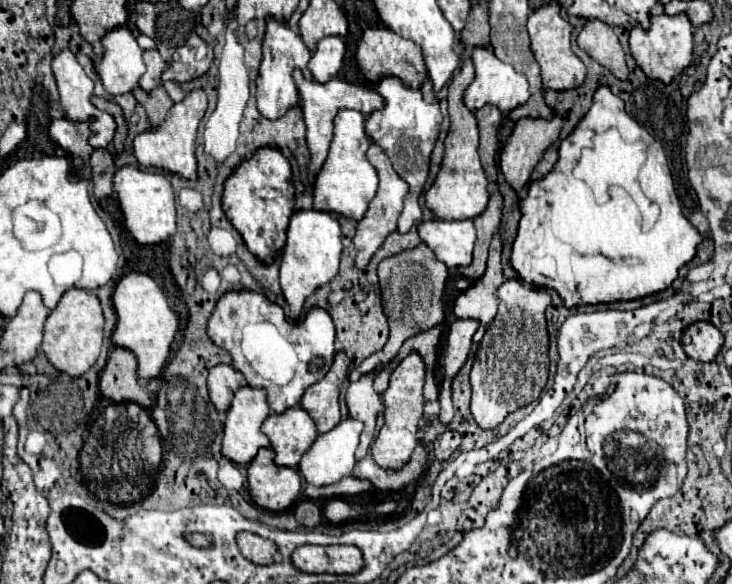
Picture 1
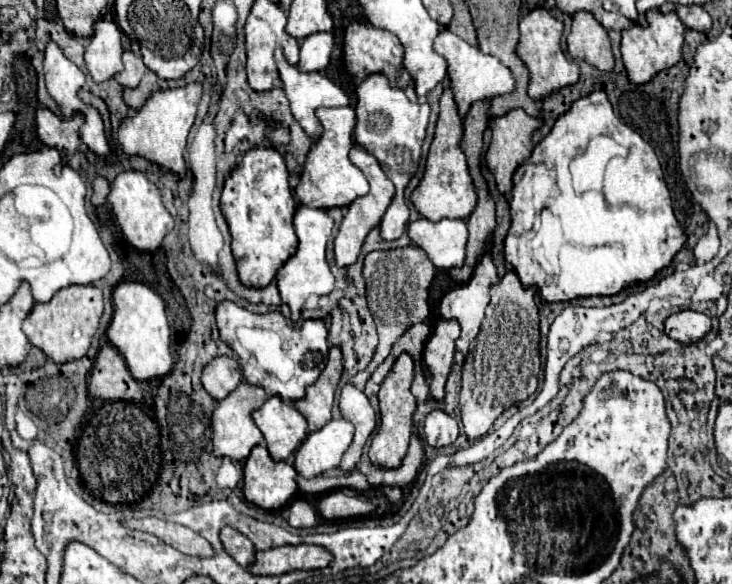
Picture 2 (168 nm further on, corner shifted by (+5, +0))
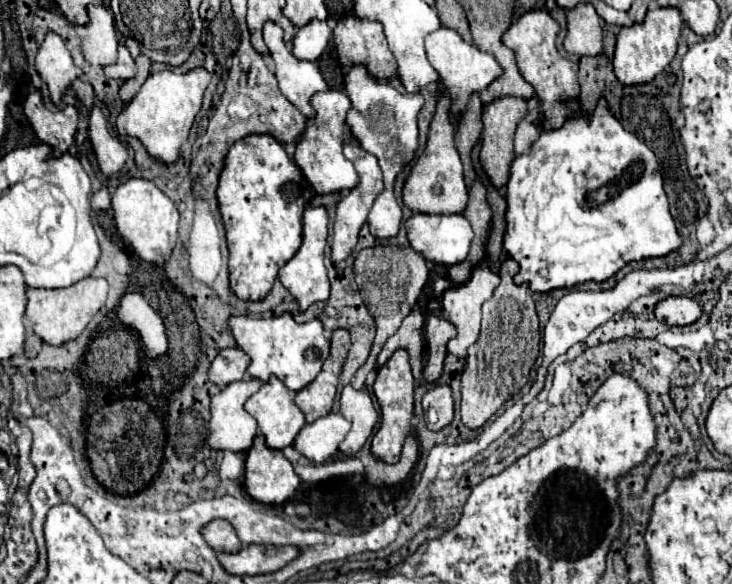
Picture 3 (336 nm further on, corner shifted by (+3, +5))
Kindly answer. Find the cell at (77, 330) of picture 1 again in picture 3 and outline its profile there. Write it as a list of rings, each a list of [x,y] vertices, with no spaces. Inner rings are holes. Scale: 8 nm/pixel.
[[[84,277],[78,283],[62,289],[26,289],[26,319],[34,327],[36,335],[50,345],[62,345],[70,339],[76,339],[90,319],[100,311],[106,301],[108,283],[106,279]]]

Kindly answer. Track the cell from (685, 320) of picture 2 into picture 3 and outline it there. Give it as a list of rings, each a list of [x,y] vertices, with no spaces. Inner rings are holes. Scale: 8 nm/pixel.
[[[666,297],[656,303],[654,315],[658,321],[664,321],[666,325],[690,325],[700,317],[702,309],[694,299],[688,297]]]

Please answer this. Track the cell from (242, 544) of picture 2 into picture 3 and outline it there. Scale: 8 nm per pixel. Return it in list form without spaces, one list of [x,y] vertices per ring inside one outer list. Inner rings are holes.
[[[214,519],[202,529],[202,537],[214,551],[222,553],[238,553],[242,547],[238,541],[238,535],[234,533],[234,527],[224,519]]]

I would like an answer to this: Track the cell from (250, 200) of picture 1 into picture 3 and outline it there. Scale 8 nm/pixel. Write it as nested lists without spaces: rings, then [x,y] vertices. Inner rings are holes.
[[[248,135],[236,141],[224,157],[224,169],[220,171],[216,197],[230,251],[230,289],[242,301],[262,301],[272,289],[280,267],[290,261],[290,257],[294,257],[294,253],[298,251],[298,245],[302,245],[302,213],[308,201],[312,199],[312,189],[304,179],[302,171],[292,163],[284,147],[274,137]]]

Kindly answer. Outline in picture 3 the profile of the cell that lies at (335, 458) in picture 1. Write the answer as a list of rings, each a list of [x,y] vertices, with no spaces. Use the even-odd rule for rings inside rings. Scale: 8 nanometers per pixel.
[[[328,413],[314,423],[306,423],[292,447],[314,463],[326,463],[338,455],[338,445],[348,431],[350,423],[340,413]]]

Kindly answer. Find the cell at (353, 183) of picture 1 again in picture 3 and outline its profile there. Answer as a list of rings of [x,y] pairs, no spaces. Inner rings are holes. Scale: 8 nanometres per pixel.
[[[320,91],[314,93],[310,99],[310,105],[316,109],[314,121],[308,119],[306,131],[296,143],[294,151],[294,163],[302,169],[304,177],[310,181],[316,193],[336,193],[344,189],[352,189],[358,185],[358,173],[354,165],[342,155],[342,143],[344,143],[344,121],[346,113],[350,109],[350,99],[344,91]]]

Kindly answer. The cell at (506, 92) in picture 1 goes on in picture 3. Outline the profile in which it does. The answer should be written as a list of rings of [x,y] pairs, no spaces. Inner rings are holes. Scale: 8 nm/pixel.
[[[440,27],[438,31],[434,31],[426,37],[426,53],[428,53],[428,61],[438,71],[438,75],[446,87],[446,93],[450,95],[450,101],[452,101],[450,113],[452,115],[462,113],[470,95],[474,91],[486,89],[486,85],[490,85],[490,81],[494,81],[494,77],[498,77],[502,73],[502,67],[494,61],[494,57],[490,53],[482,53],[474,45],[466,43],[458,33],[454,33],[452,29],[446,29],[446,27]]]

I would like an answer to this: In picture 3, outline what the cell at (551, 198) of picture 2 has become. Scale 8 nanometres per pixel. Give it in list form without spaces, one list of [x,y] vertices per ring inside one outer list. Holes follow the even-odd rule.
[[[600,101],[592,117],[566,119],[560,129],[542,131],[530,153],[518,155],[510,169],[510,185],[506,193],[506,233],[504,249],[520,265],[514,283],[526,283],[530,291],[544,293],[550,289],[574,287],[584,281],[606,281],[614,277],[626,263],[648,257],[664,257],[682,245],[676,233],[674,219],[668,211],[668,197],[662,187],[662,175],[656,155],[644,141],[622,129],[622,125],[610,113],[606,101]],[[634,163],[640,165],[640,175],[626,183],[618,195],[602,205],[590,205],[588,193],[600,189],[606,183],[616,181],[624,171],[630,171]]]

